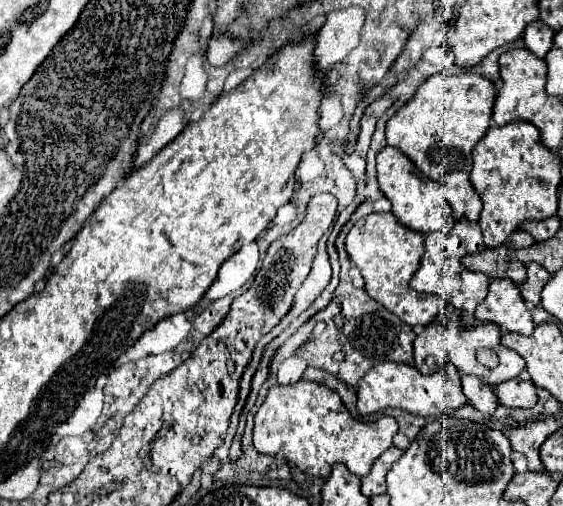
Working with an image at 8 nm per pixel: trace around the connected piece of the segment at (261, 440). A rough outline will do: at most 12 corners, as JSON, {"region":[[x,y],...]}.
{"region":[[269,389],[253,445],[327,479],[363,477],[397,421],[357,421],[335,391]]}

